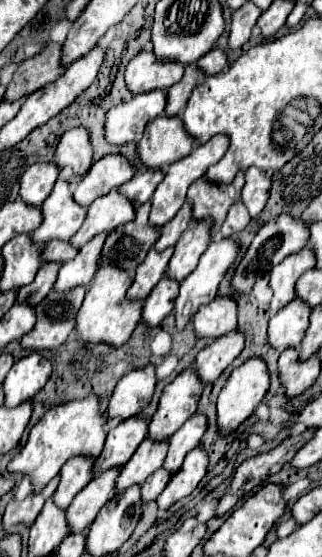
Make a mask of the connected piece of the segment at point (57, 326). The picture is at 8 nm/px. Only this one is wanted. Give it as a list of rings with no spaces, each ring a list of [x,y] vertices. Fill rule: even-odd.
[[[76,287],[66,295],[50,291],[36,307],[36,325],[20,339],[20,345],[30,351],[46,351],[60,347],[74,329],[74,313],[82,305],[84,287]]]

